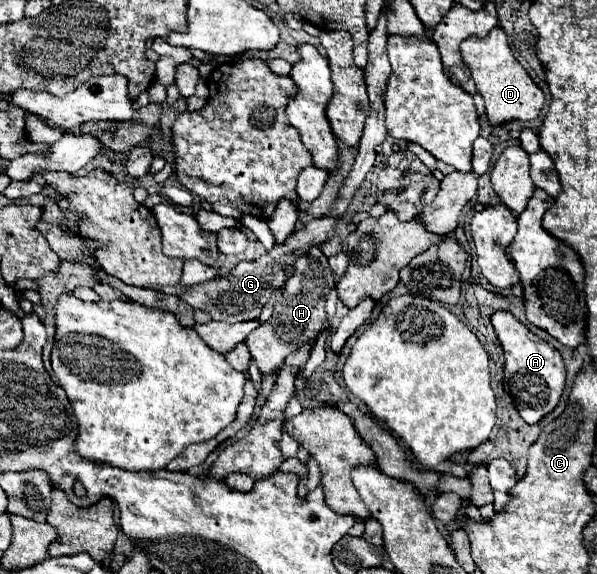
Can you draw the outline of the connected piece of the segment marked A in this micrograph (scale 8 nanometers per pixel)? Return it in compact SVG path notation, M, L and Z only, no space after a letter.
M498 310L492 314L492 326L504 350L504 390L514 398L514 404L528 424L536 424L540 418L550 414L562 396L566 368L560 352L530 332L512 312Z

